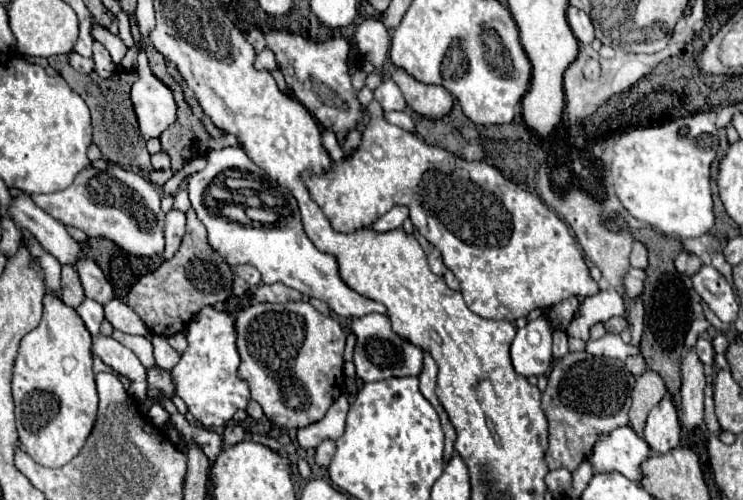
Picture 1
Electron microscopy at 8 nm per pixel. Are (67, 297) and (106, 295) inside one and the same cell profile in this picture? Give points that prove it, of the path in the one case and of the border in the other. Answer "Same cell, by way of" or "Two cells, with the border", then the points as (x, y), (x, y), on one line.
Two cells, with the border (74, 266), (74, 268), (77, 270), (77, 273), (79, 274), (81, 285), (83, 286), (86, 298)

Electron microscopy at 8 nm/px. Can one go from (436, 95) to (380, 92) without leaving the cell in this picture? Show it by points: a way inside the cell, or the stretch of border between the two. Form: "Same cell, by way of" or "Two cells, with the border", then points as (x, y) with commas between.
Two cells, with the border (390, 77), (399, 86), (399, 89), (401, 89), (401, 93), (403, 94), (403, 97), (406, 101), (407, 109)

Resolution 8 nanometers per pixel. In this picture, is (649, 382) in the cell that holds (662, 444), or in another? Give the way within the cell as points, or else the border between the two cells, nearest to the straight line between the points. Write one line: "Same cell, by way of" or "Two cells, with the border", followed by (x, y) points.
Two cells, with the border (641, 435), (651, 409), (658, 405), (661, 399), (668, 394)

